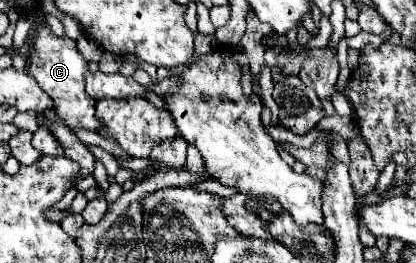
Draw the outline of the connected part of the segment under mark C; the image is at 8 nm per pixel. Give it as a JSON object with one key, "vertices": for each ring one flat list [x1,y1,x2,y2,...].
{"vertices":[[42,27,34,39,34,49,26,57,28,57,28,73,54,99,54,107,68,127,82,127,88,131,98,131,100,127,104,127,104,123,100,123,94,117,96,101,84,89,88,61,78,51,74,39,56,37,50,31,50,27]]}

